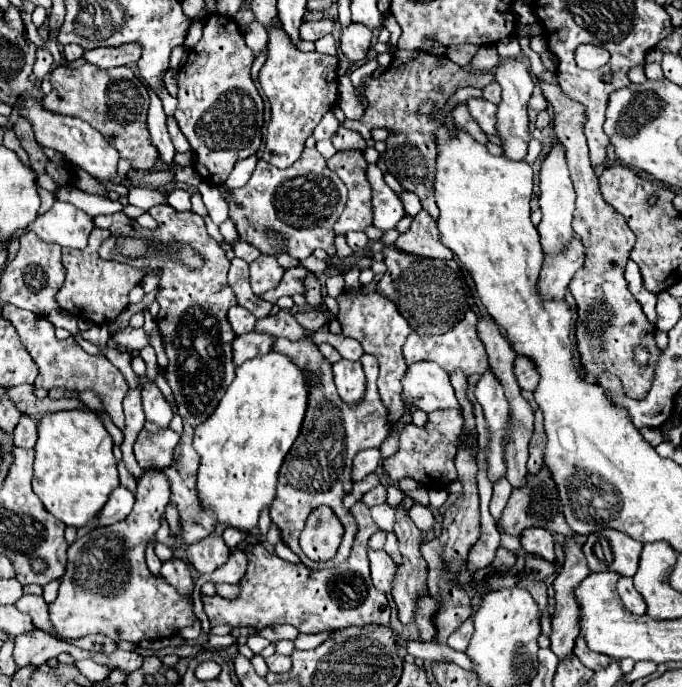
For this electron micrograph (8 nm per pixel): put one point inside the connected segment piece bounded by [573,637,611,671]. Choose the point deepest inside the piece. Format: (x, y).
(593, 661)

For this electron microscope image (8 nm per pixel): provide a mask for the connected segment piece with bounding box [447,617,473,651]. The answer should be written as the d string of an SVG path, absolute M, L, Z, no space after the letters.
M469 617L465 623L461 623L447 639L447 645L457 649L457 651L465 651L465 645L469 643L469 637L473 633L473 619Z

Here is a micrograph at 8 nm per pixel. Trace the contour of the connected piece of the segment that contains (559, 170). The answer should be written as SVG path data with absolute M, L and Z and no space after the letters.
M553 141L551 151L547 153L547 157L541 163L539 179L541 179L541 183L539 183L539 189L541 189L539 207L543 211L543 219L541 219L539 227L537 227L537 231L541 235L543 251L547 255L555 255L561 249L565 249L565 243L569 245L571 237L575 235L573 229L571 229L571 219L573 219L573 209L575 209L575 189L573 189L573 183L571 183L571 177L569 177L569 169L567 169L567 161L565 161L565 151L555 141Z

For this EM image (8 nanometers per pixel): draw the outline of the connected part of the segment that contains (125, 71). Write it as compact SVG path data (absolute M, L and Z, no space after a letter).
M57 67L51 73L49 81L53 85L53 91L43 97L43 105L47 109L53 109L53 113L65 113L85 119L89 125L93 125L99 133L105 135L105 139L119 151L123 159L131 161L133 169L149 171L155 167L159 157L145 125L149 111L149 93L129 67L99 69L99 75L91 79L85 79L81 75L81 67Z

